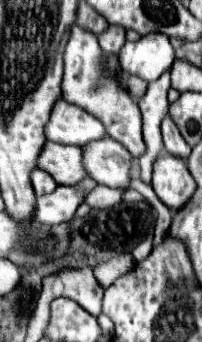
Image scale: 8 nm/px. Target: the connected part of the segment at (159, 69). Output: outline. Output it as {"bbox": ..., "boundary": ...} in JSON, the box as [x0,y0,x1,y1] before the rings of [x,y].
{"bbox":[118,33,174,81],"boundary":[[[148,33],[140,41],[126,43],[118,55],[120,69],[144,81],[156,81],[174,63],[174,49],[166,35]]]}

